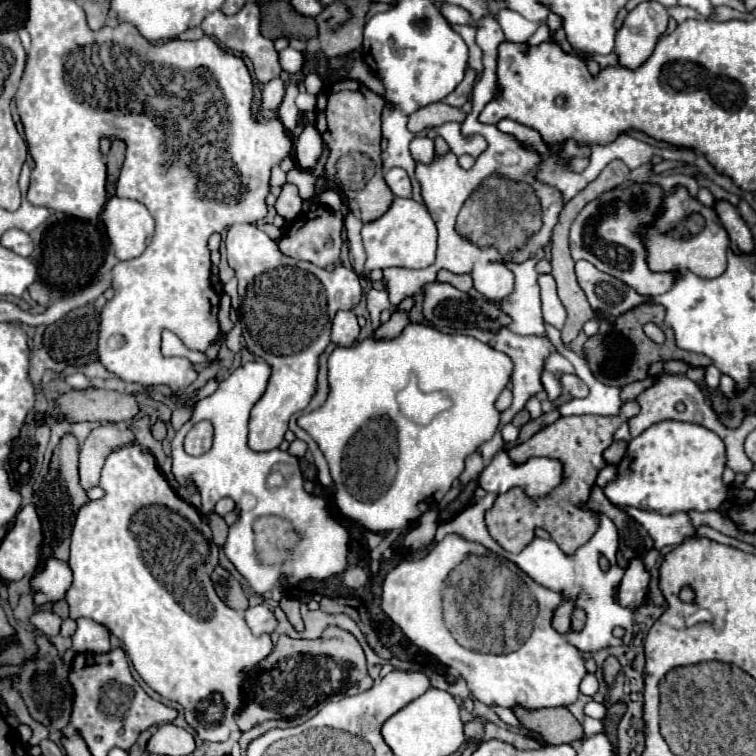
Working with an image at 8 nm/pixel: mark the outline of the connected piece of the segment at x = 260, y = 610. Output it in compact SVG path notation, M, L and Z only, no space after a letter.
M251 606L249 610L245 610L245 620L255 636L271 634L277 628L277 620L267 606Z

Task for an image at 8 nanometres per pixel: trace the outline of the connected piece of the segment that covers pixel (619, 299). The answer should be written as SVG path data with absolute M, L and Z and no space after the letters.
M579 260L575 272L583 292L589 298L591 308L595 312L603 312L603 316L621 316L637 308L639 304L645 304L651 300L651 296L637 294L631 286L627 286L615 276L609 276L597 270L587 260Z

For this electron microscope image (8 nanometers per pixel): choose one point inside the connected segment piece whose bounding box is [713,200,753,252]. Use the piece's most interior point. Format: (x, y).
(741, 240)

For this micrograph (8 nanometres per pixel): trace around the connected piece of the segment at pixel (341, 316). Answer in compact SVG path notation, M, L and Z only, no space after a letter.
M339 310L333 318L331 340L339 346L351 346L359 338L359 324L357 316L351 310Z

